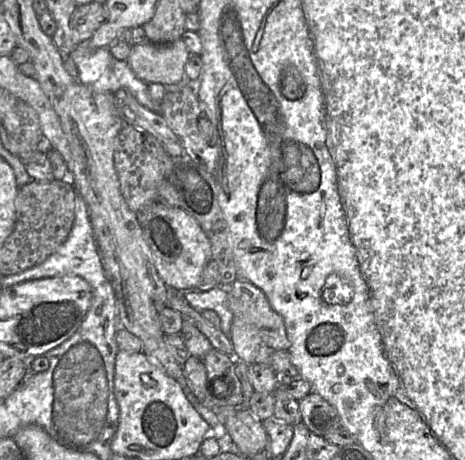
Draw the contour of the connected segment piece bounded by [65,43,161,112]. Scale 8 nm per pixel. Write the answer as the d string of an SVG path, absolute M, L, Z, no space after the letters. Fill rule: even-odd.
M79 43L79 45L65 57L70 57L77 66L77 79L90 85L93 89L100 92L114 93L118 89L128 89L138 102L151 111L160 111L161 102L154 101L148 92L148 83L139 79L129 66L127 60L118 60L110 52L109 47L94 48L88 43Z

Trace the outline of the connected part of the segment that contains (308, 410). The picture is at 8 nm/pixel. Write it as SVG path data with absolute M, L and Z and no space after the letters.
M311 392L299 400L302 422L310 433L325 437L330 431L341 426L336 409L316 392Z

